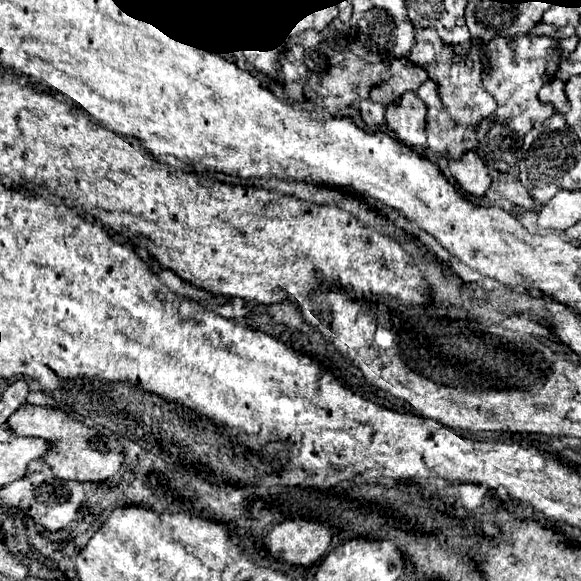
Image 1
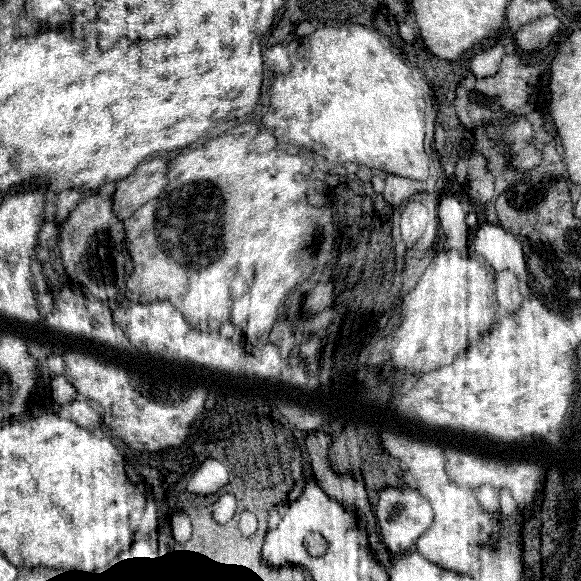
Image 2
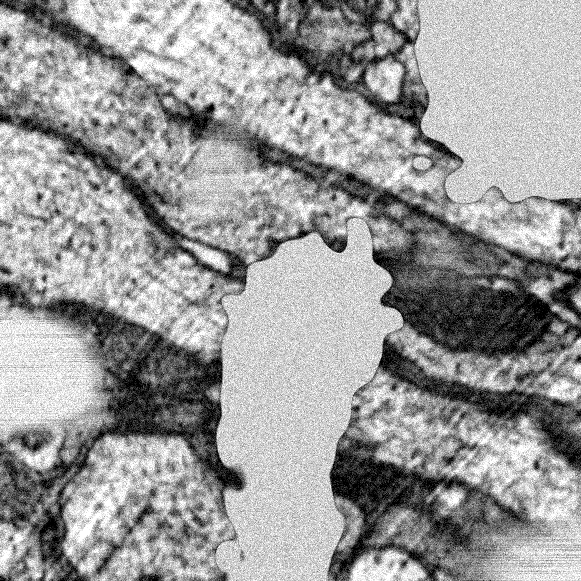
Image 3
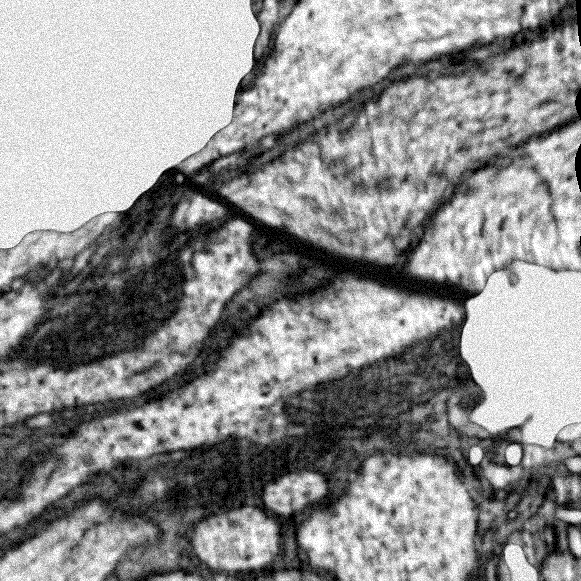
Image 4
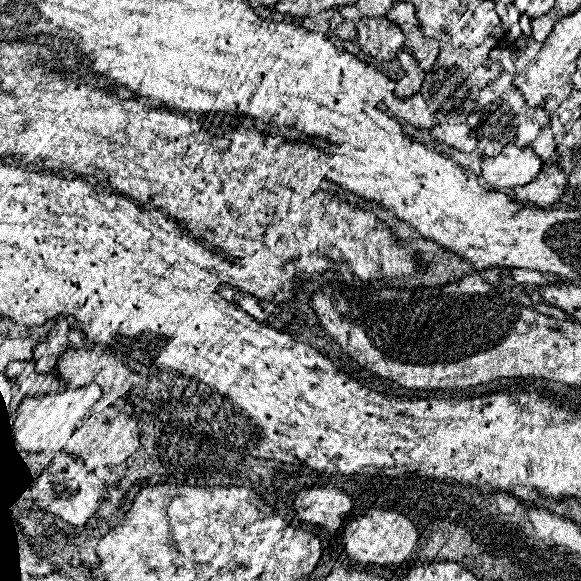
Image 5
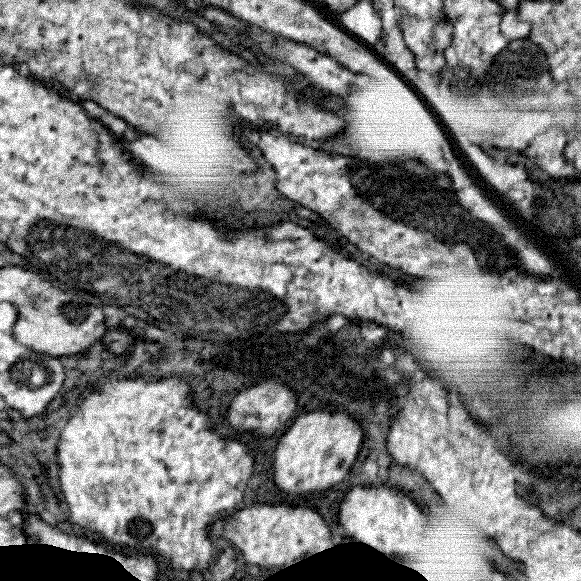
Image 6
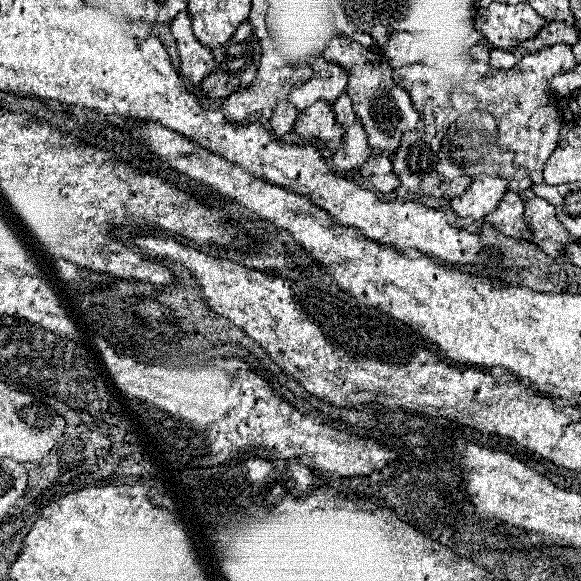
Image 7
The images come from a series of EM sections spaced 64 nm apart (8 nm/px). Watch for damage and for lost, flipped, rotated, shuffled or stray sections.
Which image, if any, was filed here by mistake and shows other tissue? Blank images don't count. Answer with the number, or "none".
2

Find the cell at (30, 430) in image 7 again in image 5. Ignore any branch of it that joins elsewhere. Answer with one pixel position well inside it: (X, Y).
(101, 437)

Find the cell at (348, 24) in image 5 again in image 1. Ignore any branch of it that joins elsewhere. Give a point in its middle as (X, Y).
(372, 114)

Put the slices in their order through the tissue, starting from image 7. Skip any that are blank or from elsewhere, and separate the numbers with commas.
7, 6, 4, 1, 3, 5

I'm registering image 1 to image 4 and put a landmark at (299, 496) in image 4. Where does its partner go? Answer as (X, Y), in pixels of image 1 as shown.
(285, 551)

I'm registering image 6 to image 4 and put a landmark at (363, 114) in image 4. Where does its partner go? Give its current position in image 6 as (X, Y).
(148, 15)

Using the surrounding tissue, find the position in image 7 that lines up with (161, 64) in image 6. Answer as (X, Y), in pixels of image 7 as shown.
(87, 190)

